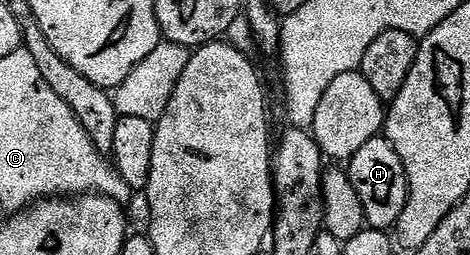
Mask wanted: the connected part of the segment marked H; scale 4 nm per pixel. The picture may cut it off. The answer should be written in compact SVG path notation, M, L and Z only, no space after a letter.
M378 136L367 140L367 144L349 159L347 173L365 209L366 223L374 230L392 231L409 199L409 181L403 160L399 160L399 152L395 152L389 139Z

